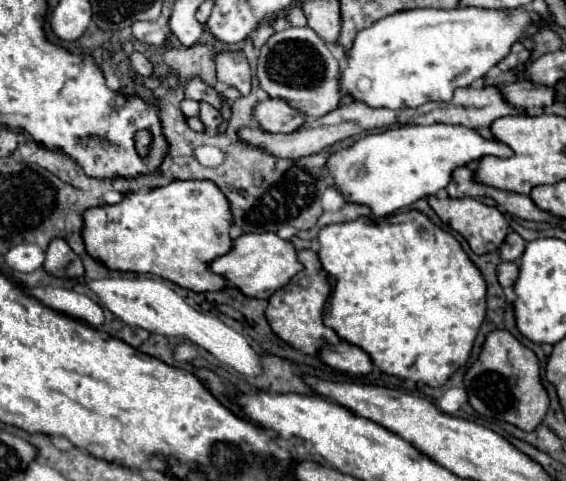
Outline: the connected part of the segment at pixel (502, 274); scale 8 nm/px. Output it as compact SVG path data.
M501 261L499 267L497 267L497 277L499 277L499 283L501 287L511 287L515 283L519 275L519 267L517 263L509 263L509 261Z

